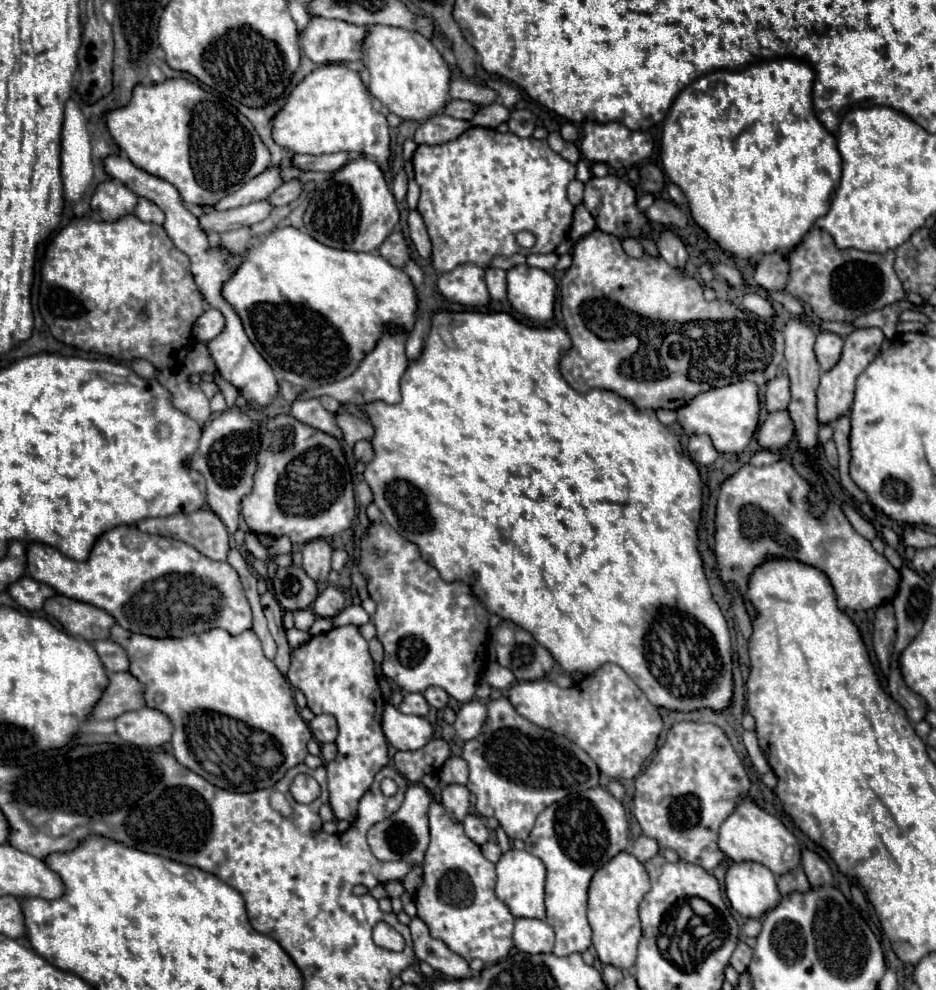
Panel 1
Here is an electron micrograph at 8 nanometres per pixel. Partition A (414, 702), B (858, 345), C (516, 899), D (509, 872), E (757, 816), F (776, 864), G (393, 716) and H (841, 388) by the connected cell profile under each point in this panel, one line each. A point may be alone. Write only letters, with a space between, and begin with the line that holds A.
A
B H
C D
E F
G

